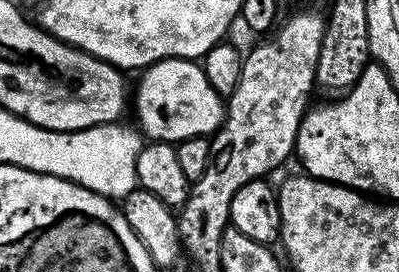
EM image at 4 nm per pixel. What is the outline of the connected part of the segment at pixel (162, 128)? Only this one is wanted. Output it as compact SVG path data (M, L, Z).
M162 59L139 75L142 76L138 79L138 88L132 91L132 111L138 114L137 126L147 140L177 145L197 135L213 136L222 126L223 96L208 85L208 77L195 60Z

